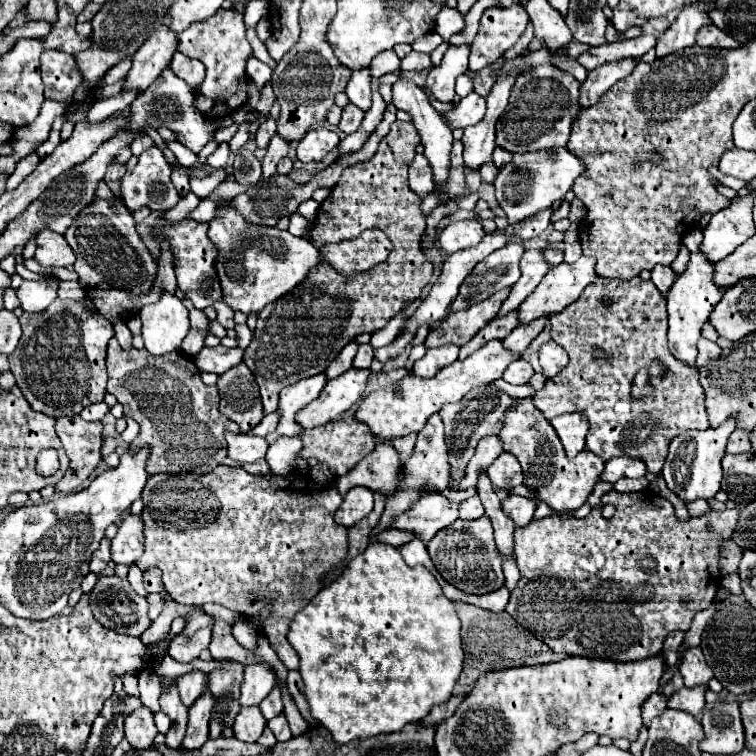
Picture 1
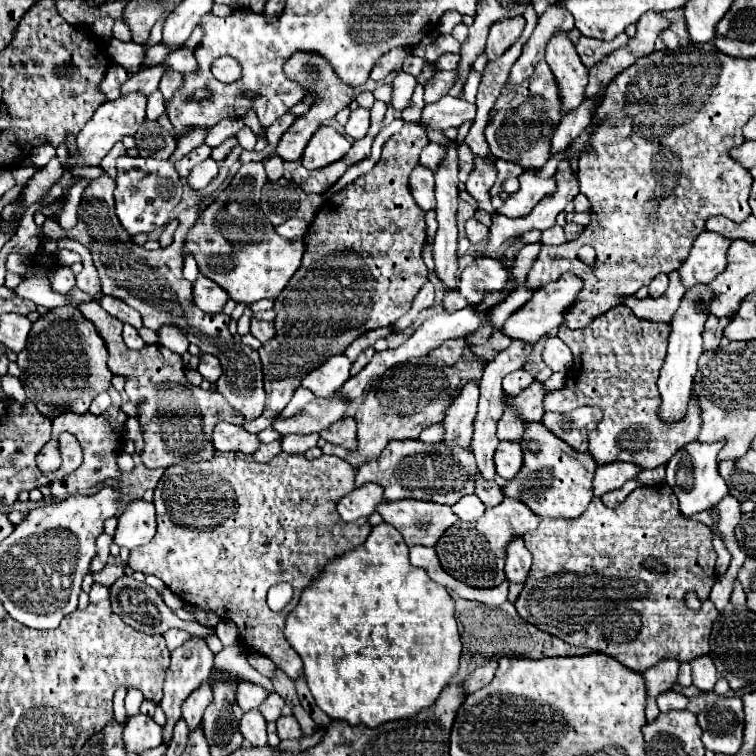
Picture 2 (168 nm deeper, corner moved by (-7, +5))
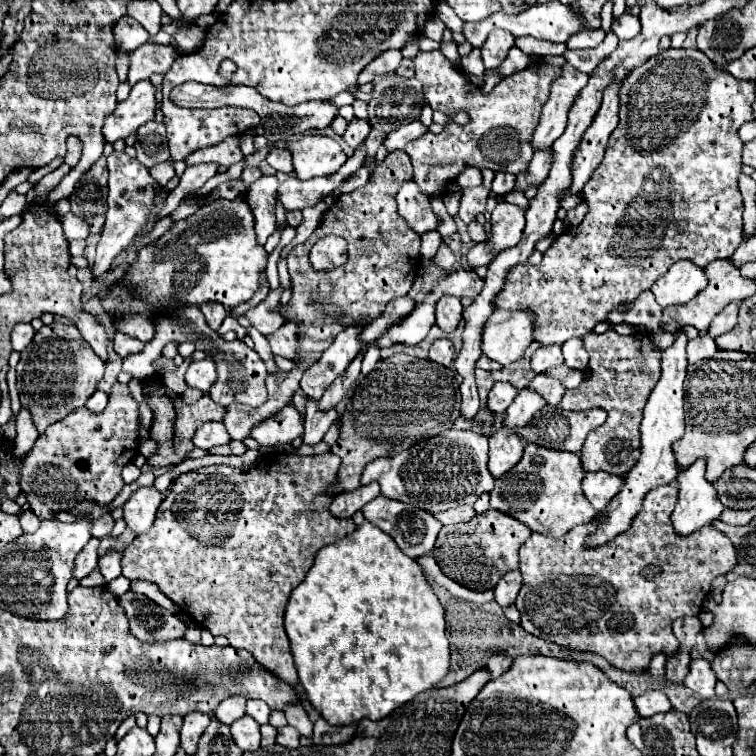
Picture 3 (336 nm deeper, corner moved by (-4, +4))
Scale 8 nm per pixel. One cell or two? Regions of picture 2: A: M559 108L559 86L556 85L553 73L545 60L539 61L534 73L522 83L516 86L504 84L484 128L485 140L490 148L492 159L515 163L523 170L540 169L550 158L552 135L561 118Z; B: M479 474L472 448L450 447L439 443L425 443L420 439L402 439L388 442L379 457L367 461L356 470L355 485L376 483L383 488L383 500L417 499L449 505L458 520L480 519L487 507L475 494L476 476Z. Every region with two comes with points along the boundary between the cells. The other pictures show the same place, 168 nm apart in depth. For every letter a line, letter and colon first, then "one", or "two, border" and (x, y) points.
A: one
B: two, border (474, 494), (462, 496), (450, 506)

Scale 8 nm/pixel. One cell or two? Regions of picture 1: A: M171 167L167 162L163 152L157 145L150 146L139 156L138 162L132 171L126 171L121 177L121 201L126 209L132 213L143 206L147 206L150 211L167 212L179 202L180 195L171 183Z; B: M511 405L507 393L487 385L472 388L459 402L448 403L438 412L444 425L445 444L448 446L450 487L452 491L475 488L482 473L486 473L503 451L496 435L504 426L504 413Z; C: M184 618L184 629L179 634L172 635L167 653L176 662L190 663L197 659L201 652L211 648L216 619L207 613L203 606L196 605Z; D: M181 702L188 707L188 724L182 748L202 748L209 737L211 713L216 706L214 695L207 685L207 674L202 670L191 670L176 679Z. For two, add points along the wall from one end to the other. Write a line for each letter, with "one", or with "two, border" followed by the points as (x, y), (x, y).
A: one
B: two, border (495, 435), (487, 434), (476, 444), (472, 456), (466, 463), (464, 474), (451, 482)
C: one
D: two, border (206, 684), (203, 692), (188, 707)

